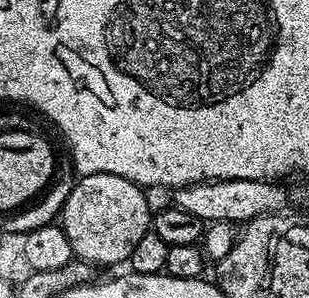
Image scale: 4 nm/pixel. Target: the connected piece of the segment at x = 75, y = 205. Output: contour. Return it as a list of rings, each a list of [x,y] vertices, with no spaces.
[[[112,173],[84,175],[70,191],[62,207],[60,226],[68,233],[77,258],[86,263],[122,263],[129,260],[136,241],[152,227],[152,206],[146,200],[147,192],[138,184]]]

